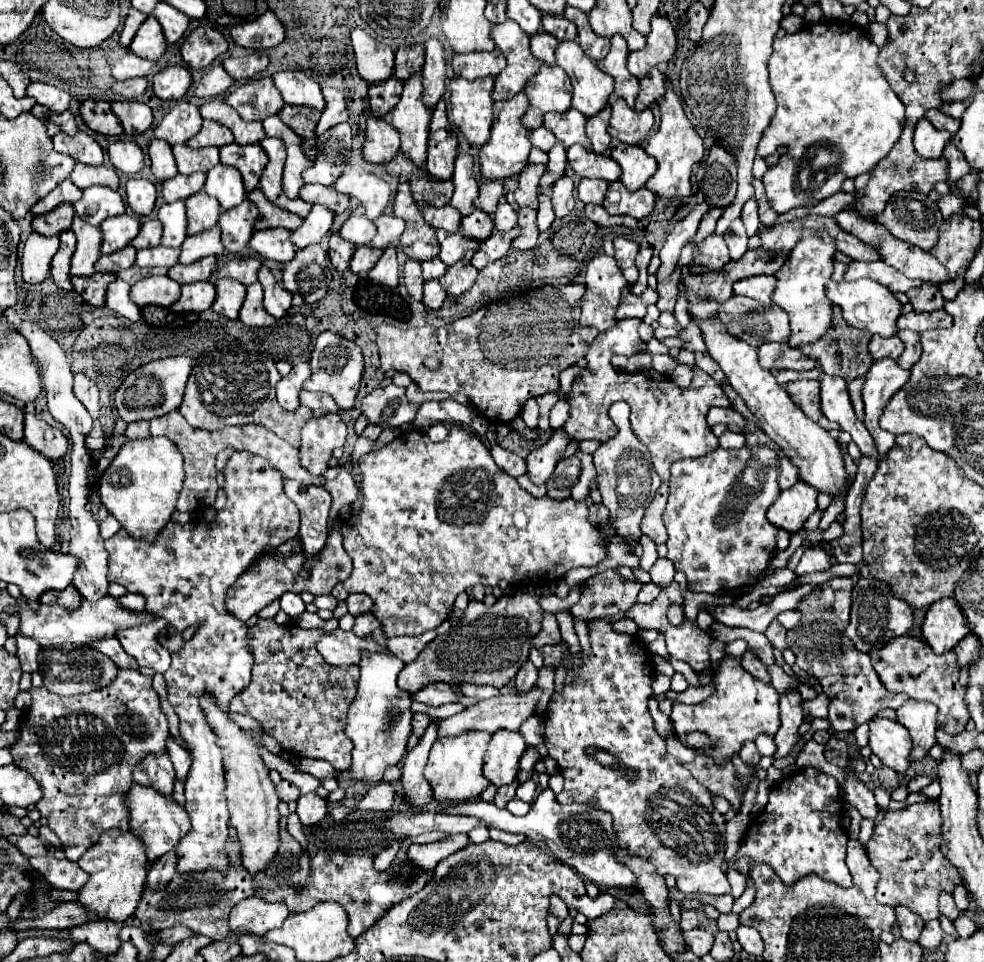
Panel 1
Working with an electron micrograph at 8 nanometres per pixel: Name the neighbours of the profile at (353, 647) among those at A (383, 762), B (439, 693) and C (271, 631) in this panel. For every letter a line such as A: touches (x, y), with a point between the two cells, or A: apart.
A: touches (371, 650)
B: apart
C: touches (324, 659)

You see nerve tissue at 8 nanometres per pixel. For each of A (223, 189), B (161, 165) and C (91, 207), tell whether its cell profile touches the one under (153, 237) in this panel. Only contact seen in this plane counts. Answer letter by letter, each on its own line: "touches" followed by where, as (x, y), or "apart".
A: apart
B: apart
C: apart

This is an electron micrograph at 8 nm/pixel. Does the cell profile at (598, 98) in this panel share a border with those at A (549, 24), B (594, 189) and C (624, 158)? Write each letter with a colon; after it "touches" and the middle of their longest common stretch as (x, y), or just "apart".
A: touches (567, 40)
B: apart
C: apart

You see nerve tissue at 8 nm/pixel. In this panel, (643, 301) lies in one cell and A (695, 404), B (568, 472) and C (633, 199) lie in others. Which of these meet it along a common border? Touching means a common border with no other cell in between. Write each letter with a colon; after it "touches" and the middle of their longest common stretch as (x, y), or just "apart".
A: touches (626, 317)
B: apart
C: apart

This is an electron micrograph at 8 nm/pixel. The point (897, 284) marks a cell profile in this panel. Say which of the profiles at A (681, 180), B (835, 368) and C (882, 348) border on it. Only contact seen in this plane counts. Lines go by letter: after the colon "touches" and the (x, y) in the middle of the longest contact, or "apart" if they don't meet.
A: apart
B: apart
C: apart

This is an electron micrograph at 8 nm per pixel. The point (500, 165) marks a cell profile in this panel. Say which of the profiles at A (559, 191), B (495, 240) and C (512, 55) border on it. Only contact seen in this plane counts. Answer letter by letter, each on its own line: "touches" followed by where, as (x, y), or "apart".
A: apart
B: apart
C: touches (509, 97)

